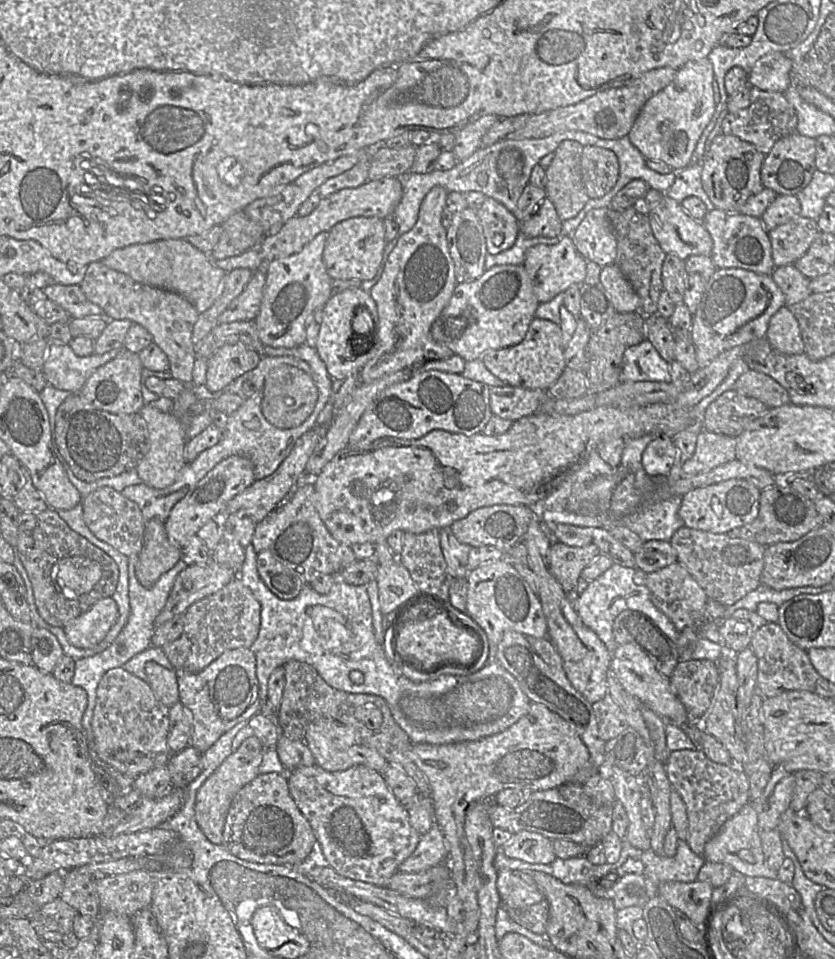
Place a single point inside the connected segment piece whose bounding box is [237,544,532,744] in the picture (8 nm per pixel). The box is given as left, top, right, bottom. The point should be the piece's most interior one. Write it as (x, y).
(334, 633)

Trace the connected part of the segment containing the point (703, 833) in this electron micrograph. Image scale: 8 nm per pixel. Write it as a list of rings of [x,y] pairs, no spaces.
[[[697,749],[671,752],[665,769],[673,790],[682,797],[687,808],[689,827],[686,843],[695,854],[703,855],[708,840],[749,803],[747,775],[740,765],[713,762]]]

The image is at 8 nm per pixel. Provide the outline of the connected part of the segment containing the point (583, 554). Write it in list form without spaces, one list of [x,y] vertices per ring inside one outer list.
[[[561,542],[552,544],[548,551],[550,571],[570,599],[579,594],[576,586],[582,570],[601,554],[598,547],[572,547]]]

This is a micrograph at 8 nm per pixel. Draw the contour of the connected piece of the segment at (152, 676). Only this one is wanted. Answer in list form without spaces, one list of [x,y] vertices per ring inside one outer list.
[[[156,662],[146,664],[145,672],[148,684],[156,698],[168,708],[180,702],[177,673],[175,669],[168,669]]]

